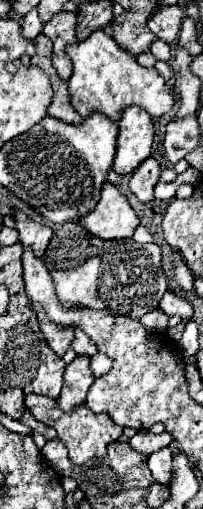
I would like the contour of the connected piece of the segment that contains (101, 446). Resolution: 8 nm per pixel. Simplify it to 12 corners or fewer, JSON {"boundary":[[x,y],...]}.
{"boundary":[[25,395],[35,419],[53,427],[75,465],[107,453],[123,433],[85,405],[63,413],[55,399]]}

